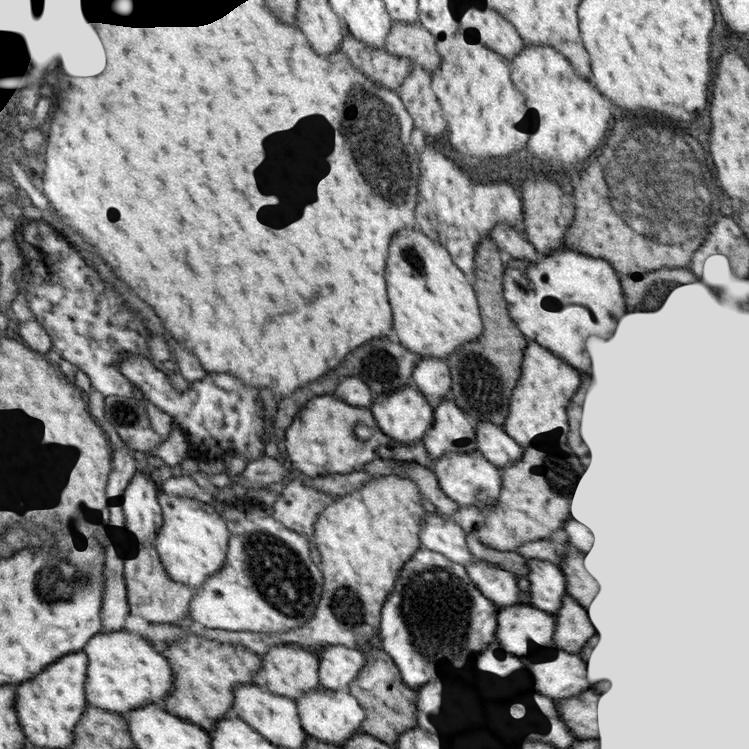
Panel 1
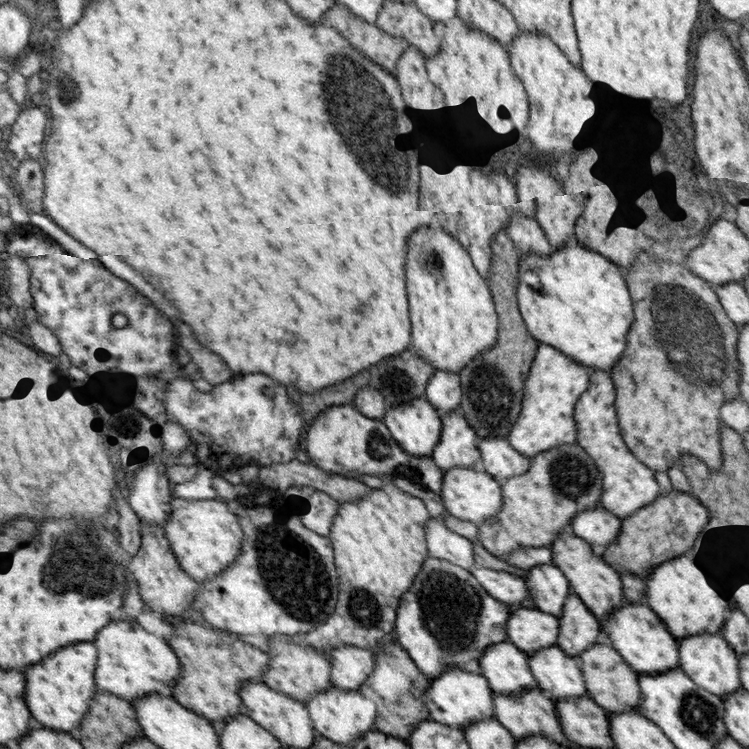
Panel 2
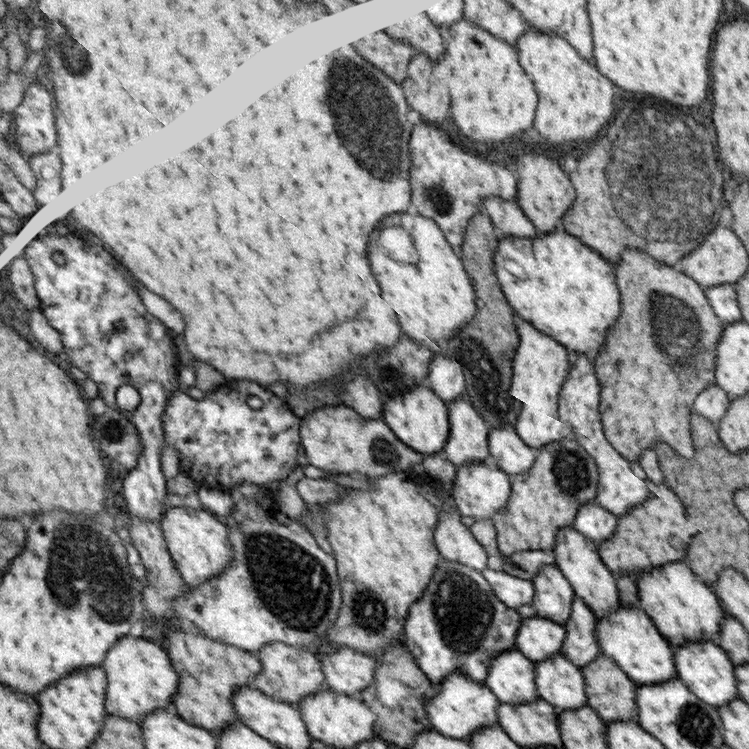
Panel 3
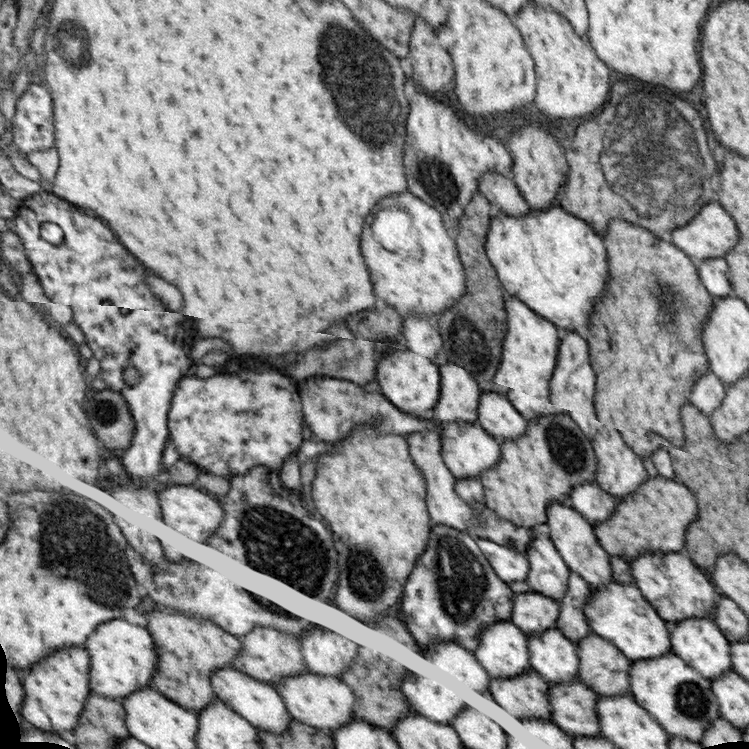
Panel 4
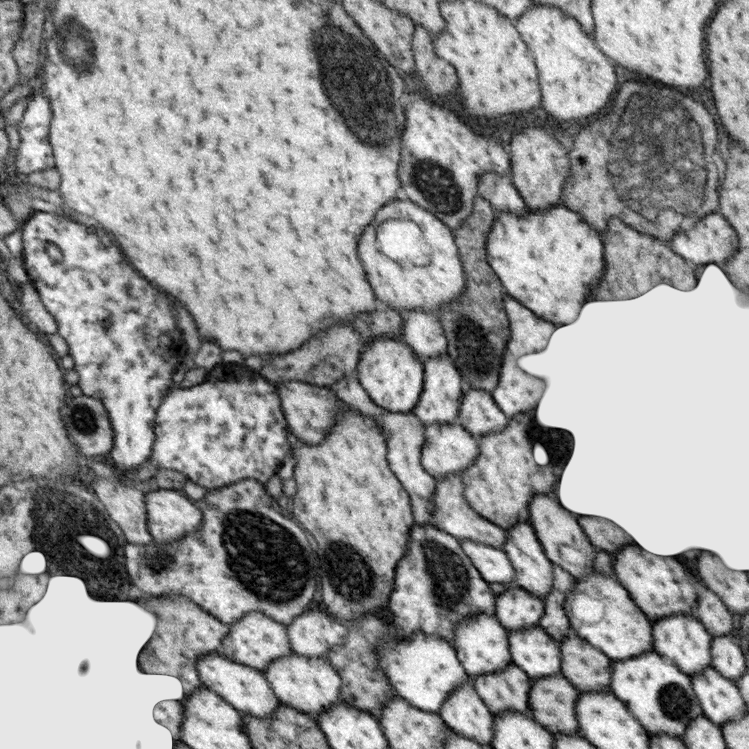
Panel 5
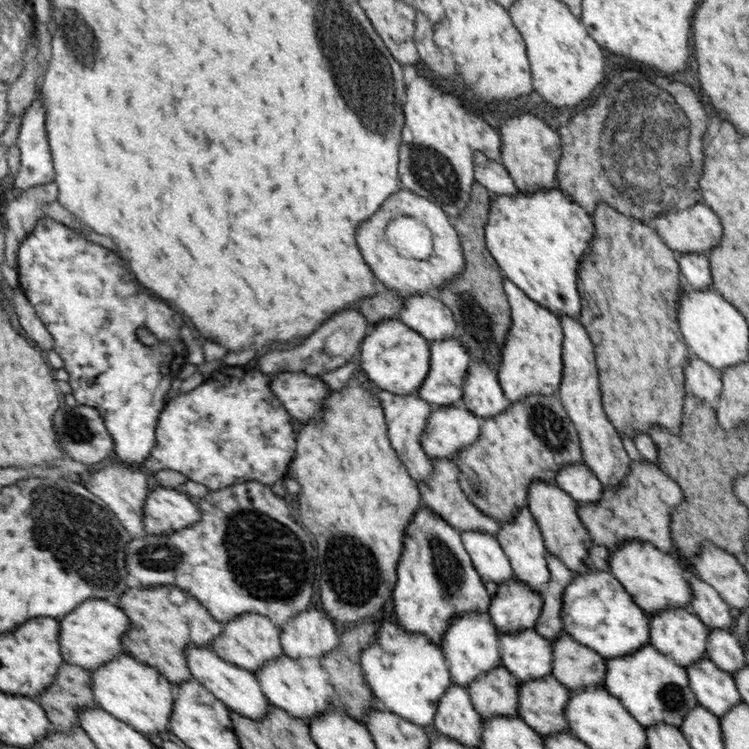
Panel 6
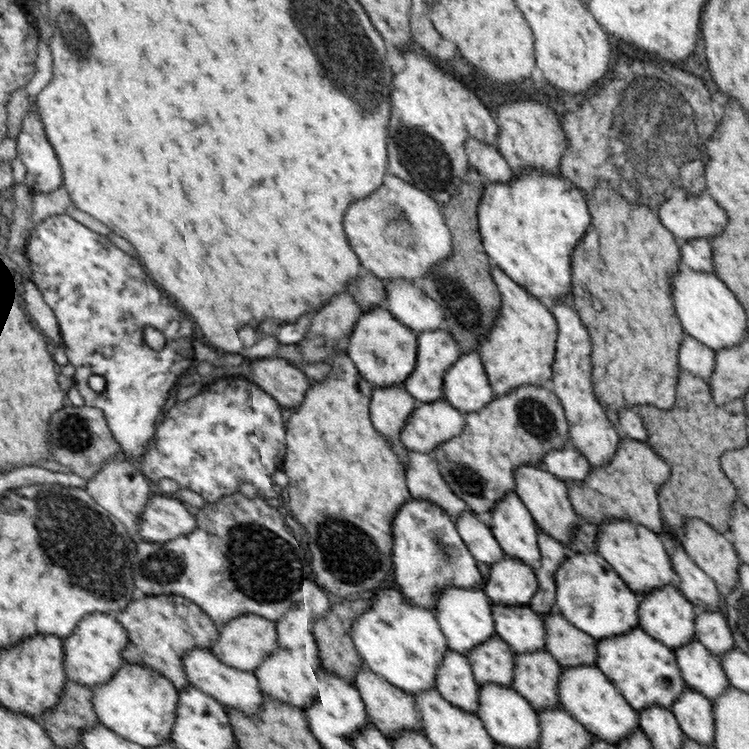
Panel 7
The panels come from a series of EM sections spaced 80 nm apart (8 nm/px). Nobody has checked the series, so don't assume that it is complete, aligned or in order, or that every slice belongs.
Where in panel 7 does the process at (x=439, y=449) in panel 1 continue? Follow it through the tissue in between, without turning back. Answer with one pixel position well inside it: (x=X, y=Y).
(x=437, y=350)

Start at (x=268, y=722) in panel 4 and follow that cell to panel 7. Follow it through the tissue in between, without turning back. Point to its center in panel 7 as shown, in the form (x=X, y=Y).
(x=238, y=689)

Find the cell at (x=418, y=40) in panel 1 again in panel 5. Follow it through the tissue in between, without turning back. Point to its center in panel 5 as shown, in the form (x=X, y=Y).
(x=415, y=0)

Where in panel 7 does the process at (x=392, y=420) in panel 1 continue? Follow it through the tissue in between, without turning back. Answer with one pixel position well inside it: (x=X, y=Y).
(x=386, y=352)

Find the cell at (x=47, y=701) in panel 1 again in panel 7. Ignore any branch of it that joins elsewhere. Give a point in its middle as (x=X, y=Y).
(x=30, y=679)

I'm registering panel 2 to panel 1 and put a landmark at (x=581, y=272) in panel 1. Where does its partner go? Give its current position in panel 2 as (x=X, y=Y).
(x=591, y=278)

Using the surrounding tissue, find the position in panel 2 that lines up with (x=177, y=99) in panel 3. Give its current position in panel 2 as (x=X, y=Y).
(x=185, y=122)

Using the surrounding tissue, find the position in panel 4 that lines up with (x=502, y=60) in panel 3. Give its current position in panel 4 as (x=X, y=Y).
(x=501, y=42)

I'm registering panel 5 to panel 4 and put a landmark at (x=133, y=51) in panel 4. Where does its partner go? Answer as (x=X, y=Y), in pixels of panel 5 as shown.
(x=137, y=62)

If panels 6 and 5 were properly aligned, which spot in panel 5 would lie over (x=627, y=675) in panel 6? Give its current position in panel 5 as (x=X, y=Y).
(x=627, y=673)

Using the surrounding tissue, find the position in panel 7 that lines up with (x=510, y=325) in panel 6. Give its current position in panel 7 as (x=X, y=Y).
(x=502, y=323)

